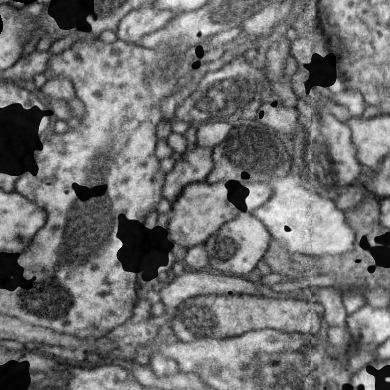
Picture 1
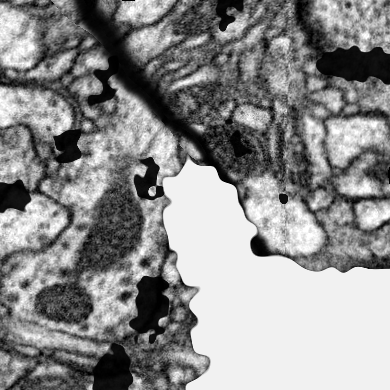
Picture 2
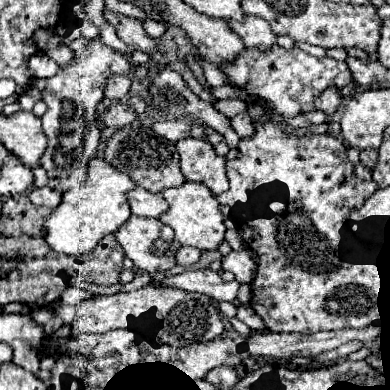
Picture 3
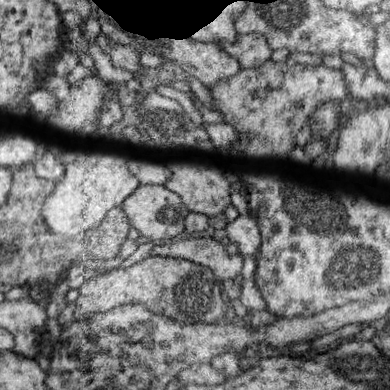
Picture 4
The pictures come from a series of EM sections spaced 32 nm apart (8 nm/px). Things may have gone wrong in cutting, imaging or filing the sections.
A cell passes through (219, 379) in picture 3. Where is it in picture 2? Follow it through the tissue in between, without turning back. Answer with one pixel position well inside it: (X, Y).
(178, 375)

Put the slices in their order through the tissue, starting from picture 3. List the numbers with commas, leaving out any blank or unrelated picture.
3, 4, 2, 1

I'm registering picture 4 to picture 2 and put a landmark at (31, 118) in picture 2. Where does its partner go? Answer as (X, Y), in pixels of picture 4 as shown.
(375, 152)

